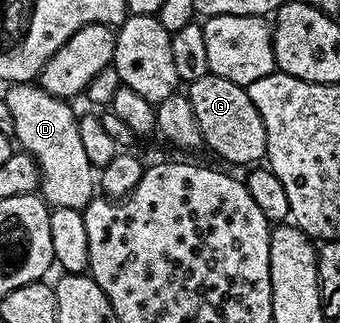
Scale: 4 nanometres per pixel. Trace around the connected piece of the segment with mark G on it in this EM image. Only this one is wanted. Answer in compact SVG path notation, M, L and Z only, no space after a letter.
M209 72L202 79L187 82L186 96L190 99L190 107L194 107L194 119L198 119L207 148L212 148L222 160L232 165L252 167L265 160L266 127L262 115L258 115L258 107L250 103L245 86Z

